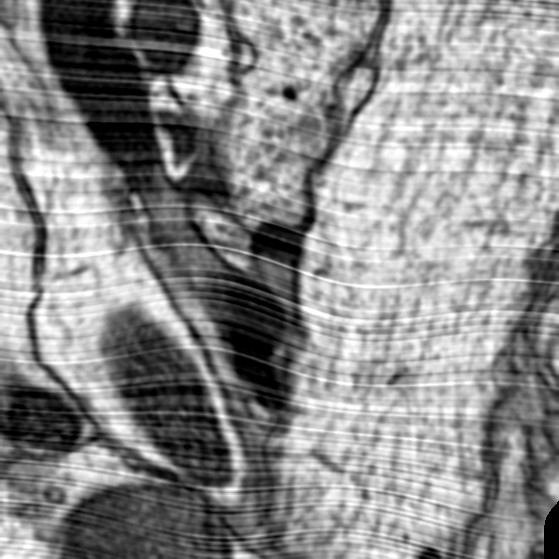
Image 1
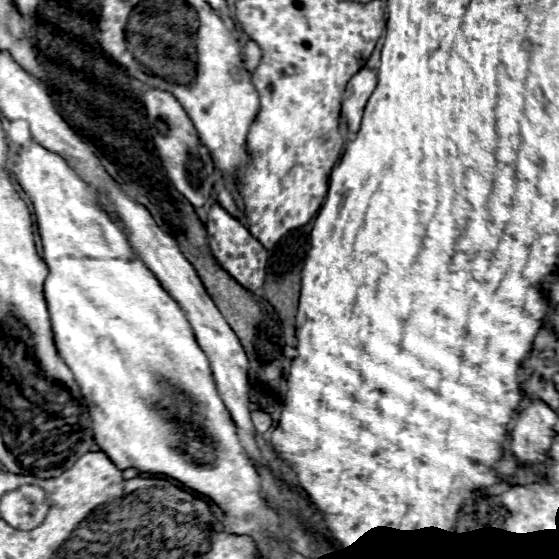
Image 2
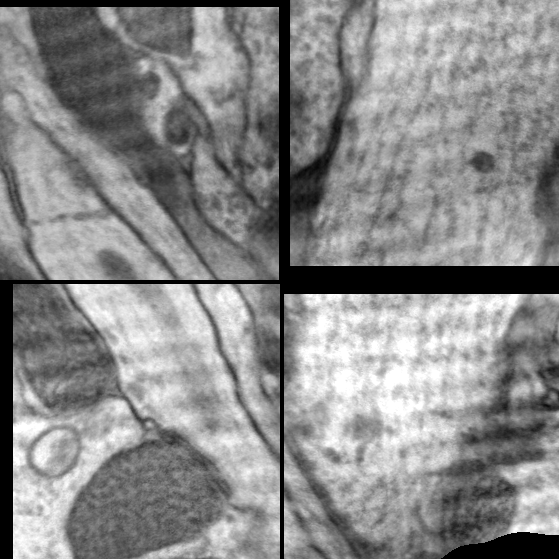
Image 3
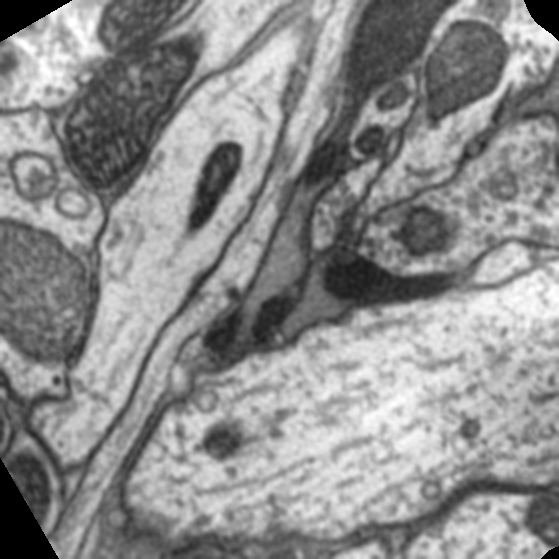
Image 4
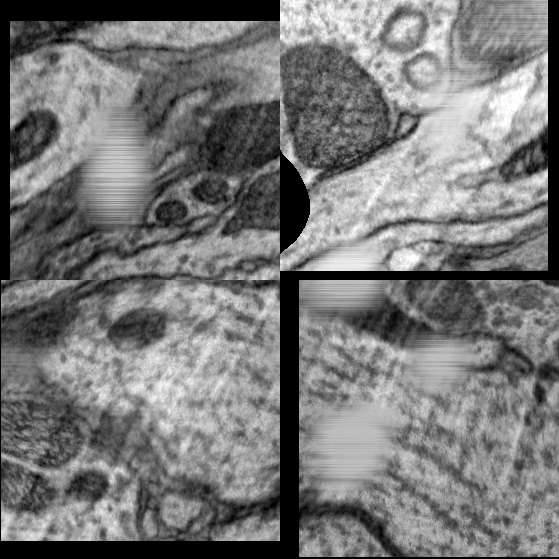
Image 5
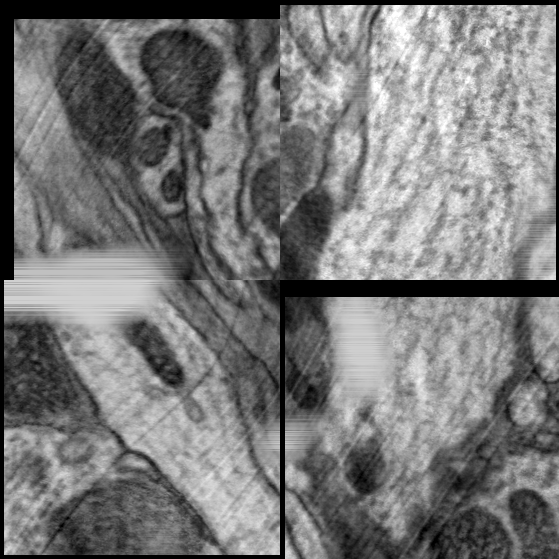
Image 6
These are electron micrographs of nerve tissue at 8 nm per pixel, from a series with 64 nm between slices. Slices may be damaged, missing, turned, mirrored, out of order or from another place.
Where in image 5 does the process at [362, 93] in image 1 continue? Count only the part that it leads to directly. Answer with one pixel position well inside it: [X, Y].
[477, 350]

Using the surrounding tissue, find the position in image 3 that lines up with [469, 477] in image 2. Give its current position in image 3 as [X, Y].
[466, 456]

